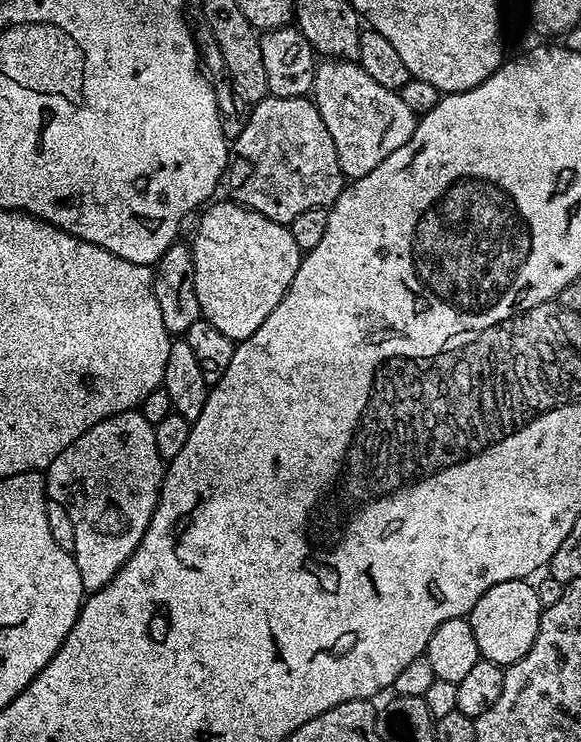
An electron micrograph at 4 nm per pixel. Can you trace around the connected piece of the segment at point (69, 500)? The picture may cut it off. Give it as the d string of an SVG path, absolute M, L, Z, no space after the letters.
M138 410L114 414L98 422L98 426L90 426L82 438L70 442L70 446L66 446L66 450L50 462L46 470L48 499L55 507L57 504L64 508L68 515L68 524L72 527L70 551L76 557L85 593L91 594L107 586L114 574L122 570L130 554L134 554L138 542L142 542L142 534L146 534L146 526L150 526L150 518L160 500L165 467L166 462L158 454L158 446L154 443L154 425L146 422Z

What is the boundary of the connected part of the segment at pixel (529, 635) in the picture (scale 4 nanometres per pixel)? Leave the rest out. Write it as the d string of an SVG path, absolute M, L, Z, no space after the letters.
M527 579L498 582L498 586L490 586L490 590L474 602L472 611L466 617L470 630L474 630L481 657L501 666L518 662L518 658L534 646L534 638L538 638L541 611L536 584Z

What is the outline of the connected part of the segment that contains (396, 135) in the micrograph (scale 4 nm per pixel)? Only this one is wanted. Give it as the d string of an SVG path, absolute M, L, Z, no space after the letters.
M324 58L317 63L314 103L326 130L330 130L330 138L334 138L338 166L349 181L370 174L398 146L406 146L416 129L418 117L402 102L399 91L374 82L355 59Z

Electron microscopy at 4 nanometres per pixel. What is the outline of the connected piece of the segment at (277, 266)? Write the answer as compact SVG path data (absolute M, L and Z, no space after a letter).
M231 198L223 199L209 203L199 213L201 216L196 224L196 233L190 239L194 258L194 290L198 293L201 317L208 320L214 330L222 330L226 338L239 342L250 338L250 334L254 334L254 330L258 330L266 318L270 318L274 306L282 302L294 282L294 274L298 274L302 253L298 242L294 242L294 234L290 234L288 225L274 222L253 208L237 204Z

